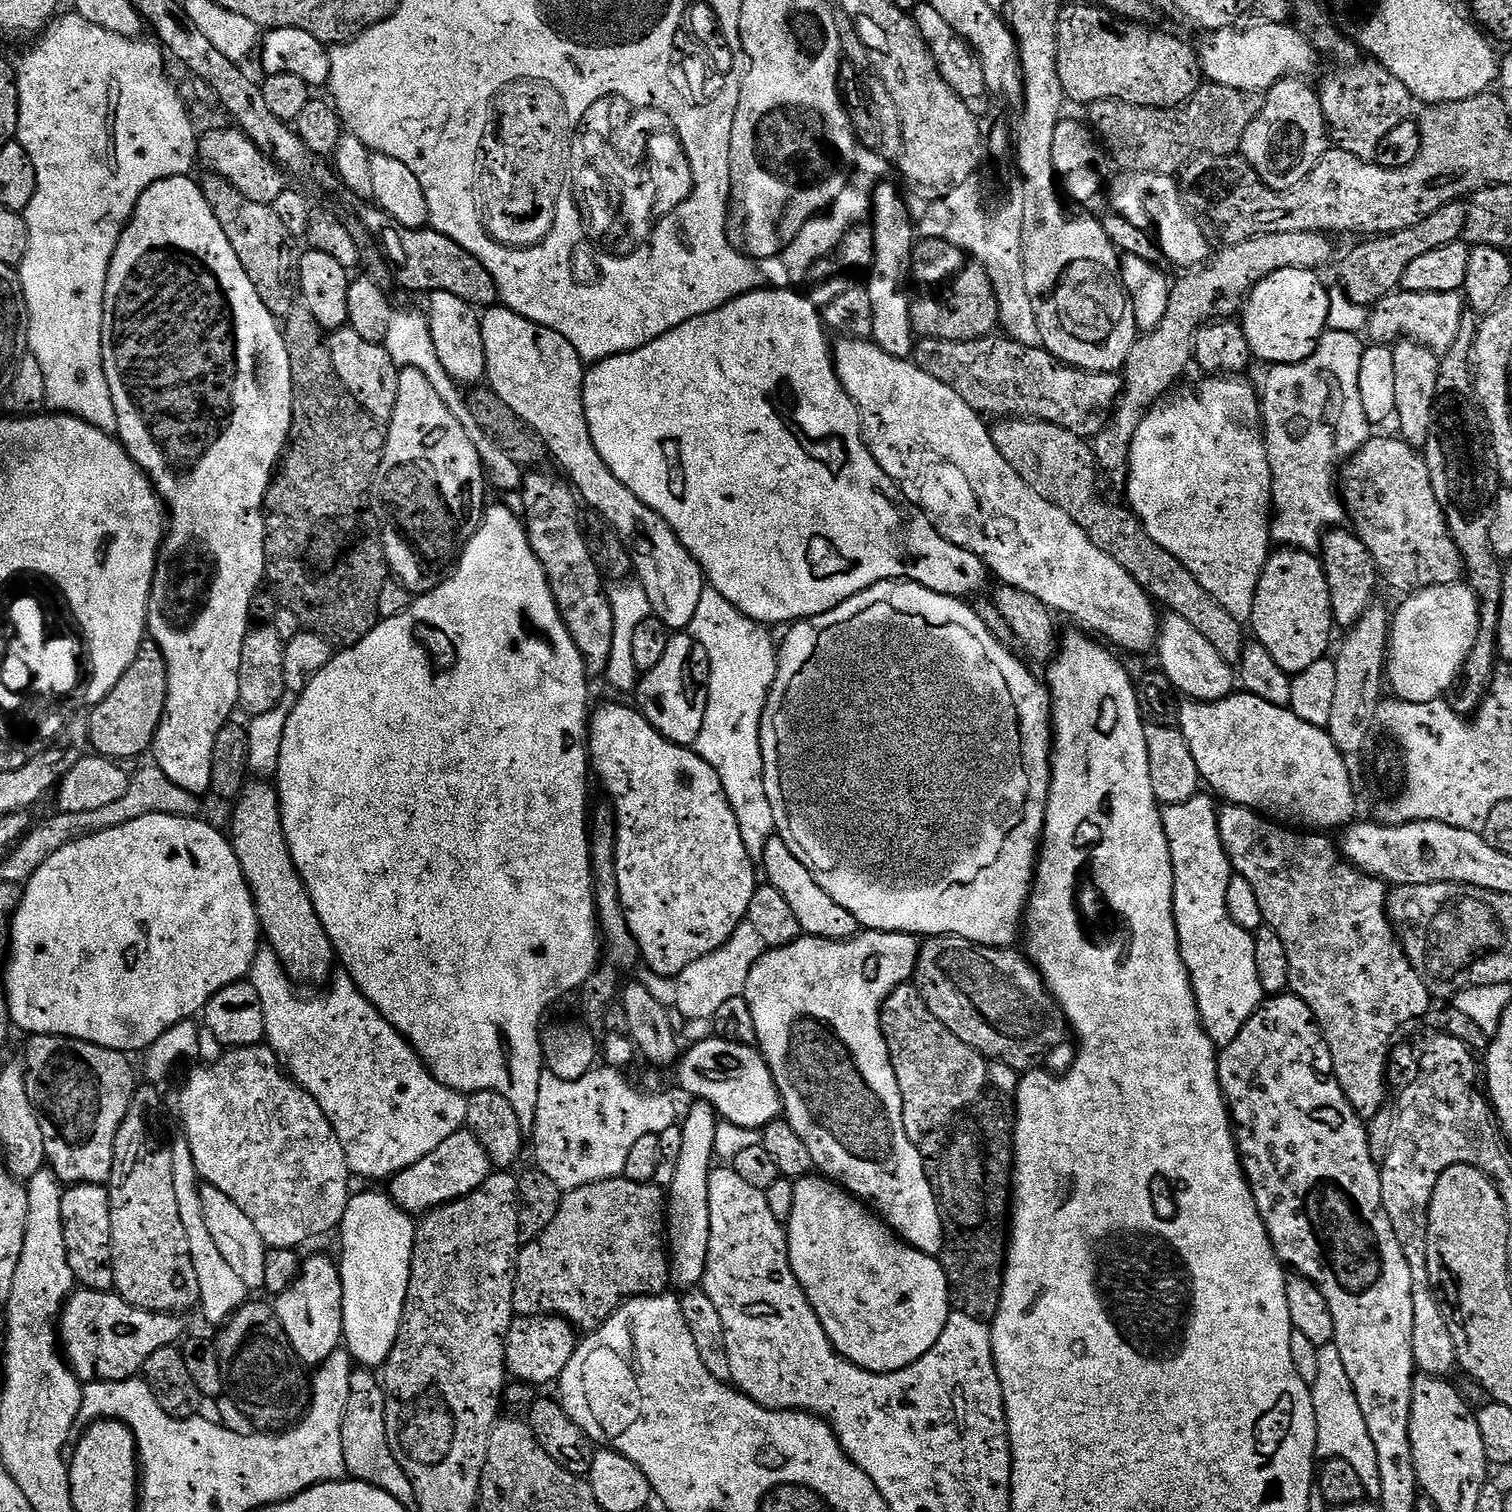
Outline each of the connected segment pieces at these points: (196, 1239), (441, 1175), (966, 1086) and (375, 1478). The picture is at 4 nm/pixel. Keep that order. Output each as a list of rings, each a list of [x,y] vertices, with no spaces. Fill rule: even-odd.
[[[187,1142],[171,1145],[170,1151],[174,1162],[174,1194],[178,1197],[178,1214],[182,1214],[182,1226],[186,1229],[186,1242],[190,1242],[190,1258],[194,1262],[194,1274],[198,1274],[198,1290],[200,1291],[199,1311],[204,1311],[204,1316],[215,1326],[223,1325],[240,1307],[249,1299],[250,1289],[238,1278],[238,1274],[227,1264],[226,1258],[218,1251],[218,1245],[214,1242],[210,1230],[206,1228],[206,1214],[202,1210],[202,1198],[200,1197],[200,1185],[202,1183],[198,1170],[194,1166],[194,1154],[190,1152]]]
[[[461,1130],[446,1138],[446,1142],[442,1142],[442,1146],[434,1150],[434,1154],[426,1154],[422,1162],[393,1176],[390,1181],[390,1195],[392,1201],[404,1211],[427,1214],[443,1204],[460,1200],[466,1194],[478,1190],[493,1171],[494,1165],[488,1157],[486,1146],[471,1130]]]
[[[915,983],[899,984],[884,999],[880,1025],[902,1094],[902,1122],[912,1140],[919,1142],[930,1133],[941,1131],[989,1087],[989,1061],[966,1046],[962,1038],[950,1034],[950,1030],[930,1014]]]
[[[356,1370],[350,1378],[350,1398],[346,1402],[346,1410],[342,1418],[342,1458],[351,1479],[361,1480],[390,1494],[405,1510],[416,1508],[414,1486],[410,1486],[410,1478],[406,1478],[406,1470],[398,1466],[398,1458],[394,1458],[390,1450],[390,1442],[386,1438],[386,1398],[383,1383],[378,1379],[375,1371]]]

